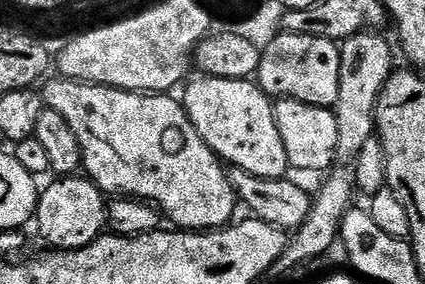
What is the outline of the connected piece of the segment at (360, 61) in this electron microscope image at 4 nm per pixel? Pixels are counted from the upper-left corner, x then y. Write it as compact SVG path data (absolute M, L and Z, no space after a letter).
M360 31L340 44L341 60L339 61L339 97L335 114L339 125L338 160L356 160L367 140L374 138L375 109L379 93L389 76L395 70L393 51L387 40L377 31Z

